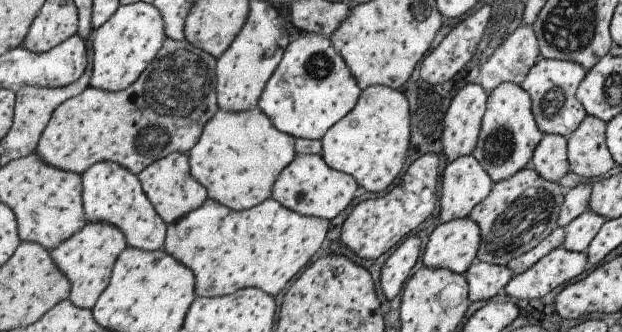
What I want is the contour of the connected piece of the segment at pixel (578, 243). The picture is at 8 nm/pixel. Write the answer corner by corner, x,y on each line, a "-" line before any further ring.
591,210
583,212
565,227
566,233
562,246
576,253
585,253
605,221
605,218
596,212

